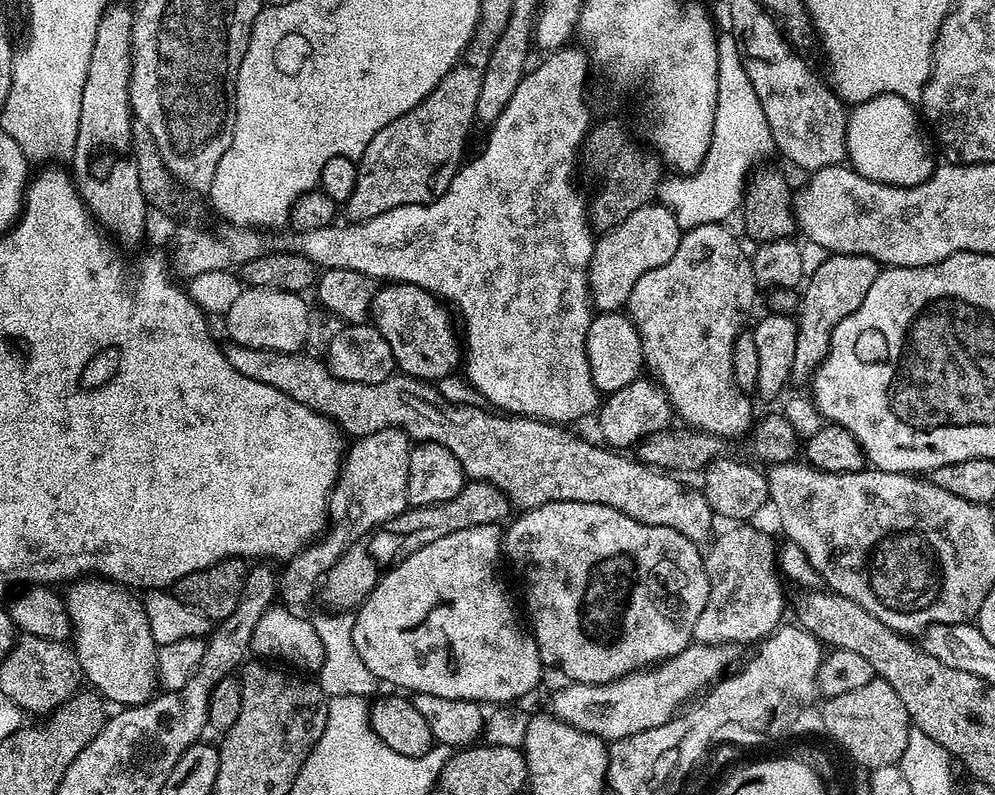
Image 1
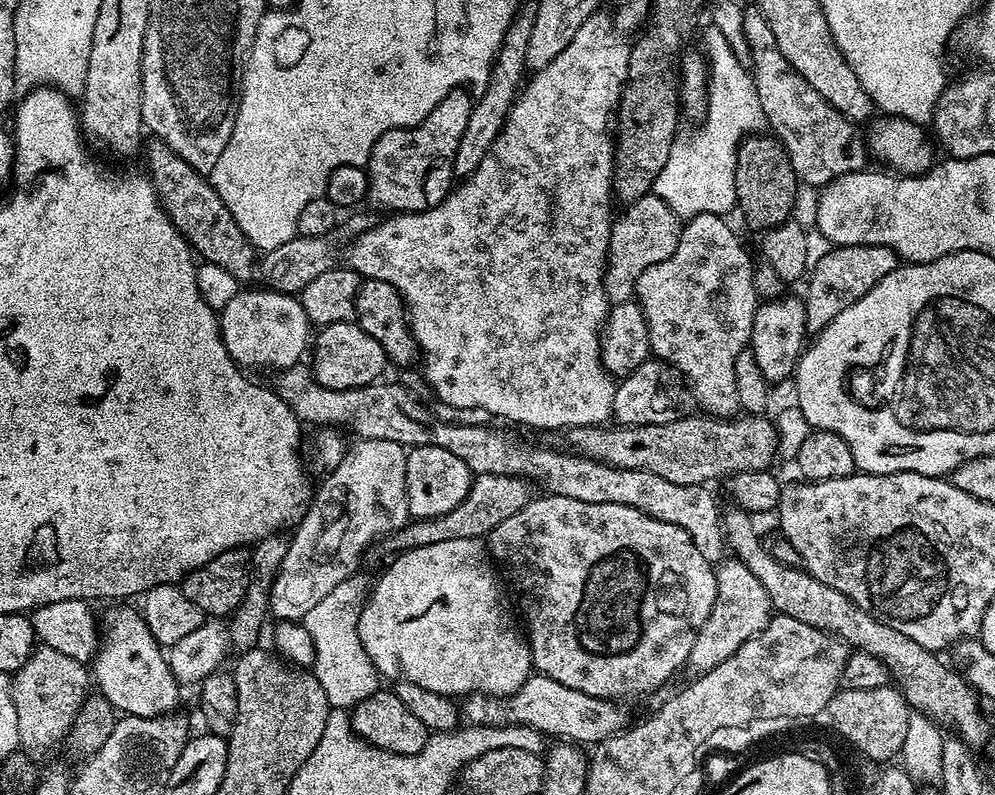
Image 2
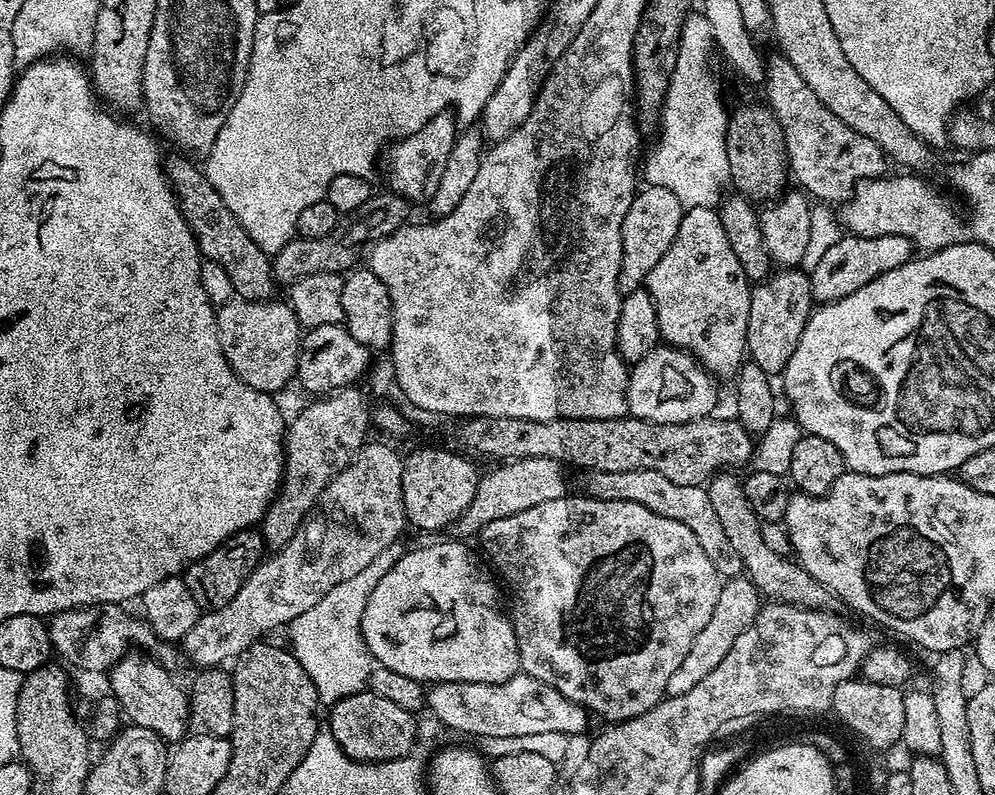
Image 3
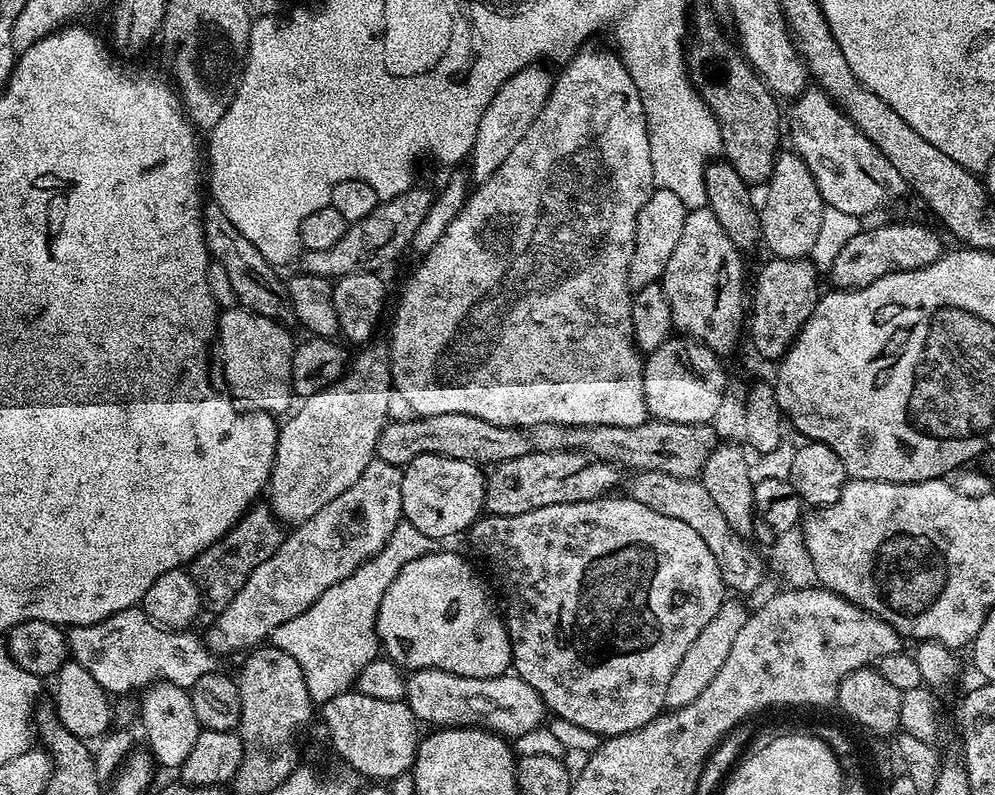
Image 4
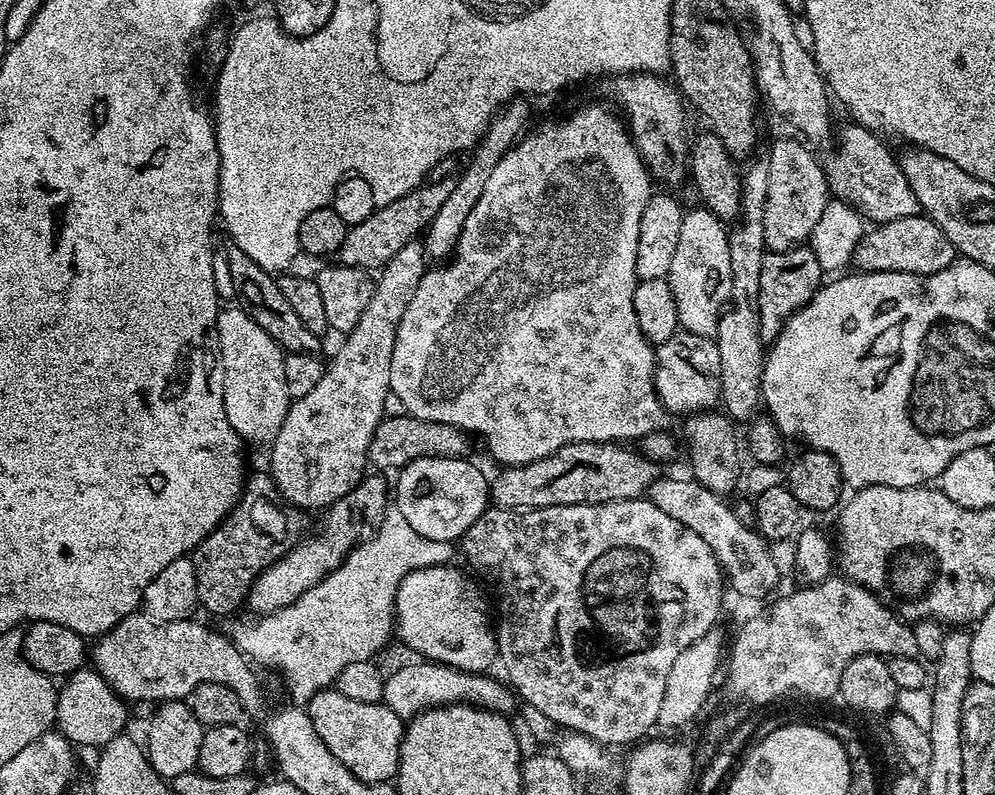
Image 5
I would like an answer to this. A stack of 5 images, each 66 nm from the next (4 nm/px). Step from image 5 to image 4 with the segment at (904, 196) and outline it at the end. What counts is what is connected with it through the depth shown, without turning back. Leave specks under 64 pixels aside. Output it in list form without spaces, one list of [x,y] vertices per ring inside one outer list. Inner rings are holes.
[[[809,87],[791,104],[792,109],[786,112],[786,132],[792,135],[791,147],[810,170],[827,207],[865,218],[894,203],[906,192],[902,174],[886,162],[874,142],[870,142],[870,138],[866,138],[866,134],[862,134],[819,87]]]

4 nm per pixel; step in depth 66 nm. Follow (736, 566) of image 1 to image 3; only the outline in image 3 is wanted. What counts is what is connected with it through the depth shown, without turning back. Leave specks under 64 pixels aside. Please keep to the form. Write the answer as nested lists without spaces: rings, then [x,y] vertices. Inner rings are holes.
[[[747,578],[725,579],[720,585],[718,606],[714,606],[714,614],[710,622],[706,622],[706,626],[702,626],[702,631],[698,633],[698,638],[694,638],[690,650],[686,653],[686,658],[682,658],[682,666],[678,666],[674,674],[670,674],[670,682],[666,682],[667,695],[686,694],[694,686],[698,686],[698,682],[702,682],[702,678],[706,678],[706,674],[710,674],[710,670],[714,670],[714,666],[718,666],[718,662],[722,662],[722,658],[730,654],[738,634],[742,634],[742,630],[752,625],[761,607],[760,591],[752,585],[751,580]]]

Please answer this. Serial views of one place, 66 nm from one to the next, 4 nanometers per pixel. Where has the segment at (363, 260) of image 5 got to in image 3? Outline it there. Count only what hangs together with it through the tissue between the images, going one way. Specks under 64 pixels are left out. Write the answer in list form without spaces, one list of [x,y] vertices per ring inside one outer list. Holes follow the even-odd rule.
[[[395,194],[389,197],[384,204],[384,212],[376,212],[369,220],[360,220],[357,224],[350,225],[348,232],[342,233],[341,231],[339,234],[327,236],[322,240],[294,238],[281,252],[271,257],[272,274],[276,277],[277,285],[291,286],[302,278],[310,278],[310,274],[344,274],[355,269],[359,265],[356,263],[359,260],[361,263],[366,249],[373,243],[374,238],[394,234],[399,228],[409,223],[409,201]]]

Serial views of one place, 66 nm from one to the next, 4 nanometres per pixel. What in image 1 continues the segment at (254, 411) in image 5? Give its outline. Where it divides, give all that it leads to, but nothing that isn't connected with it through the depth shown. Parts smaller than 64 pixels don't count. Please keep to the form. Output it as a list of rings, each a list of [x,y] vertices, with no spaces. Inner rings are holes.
[[[245,287],[238,294],[234,306],[223,317],[222,323],[228,327],[228,340],[233,344],[241,344],[254,350],[270,350],[271,352],[299,352],[308,340],[308,304],[305,297],[298,292],[282,290],[266,290],[265,288]]]

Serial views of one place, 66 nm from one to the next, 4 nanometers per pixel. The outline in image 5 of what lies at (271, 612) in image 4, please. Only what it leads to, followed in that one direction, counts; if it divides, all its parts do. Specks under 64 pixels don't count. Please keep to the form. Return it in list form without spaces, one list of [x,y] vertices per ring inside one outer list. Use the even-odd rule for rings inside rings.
[[[372,474],[363,477],[359,484],[352,488],[338,502],[323,513],[324,521],[320,524],[316,536],[305,535],[299,544],[296,544],[289,552],[285,552],[284,557],[278,562],[274,562],[263,572],[260,577],[252,583],[251,590],[248,591],[246,601],[247,607],[253,608],[253,613],[263,614],[265,612],[277,612],[286,606],[293,604],[299,596],[306,590],[310,590],[323,576],[329,576],[333,570],[341,564],[362,540],[369,529],[378,526],[384,520],[384,516],[390,506],[390,486],[380,477],[383,475]]]

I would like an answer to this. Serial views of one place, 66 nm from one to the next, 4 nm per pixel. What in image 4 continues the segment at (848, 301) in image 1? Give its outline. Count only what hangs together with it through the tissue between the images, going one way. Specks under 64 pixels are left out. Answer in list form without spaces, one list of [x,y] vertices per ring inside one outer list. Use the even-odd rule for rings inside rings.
[[[886,224],[878,228],[865,227],[846,247],[838,253],[838,258],[826,270],[832,279],[831,287],[836,290],[870,286],[878,278],[891,272],[918,270],[930,266],[942,254],[940,238],[934,232],[927,232],[920,224]]]

